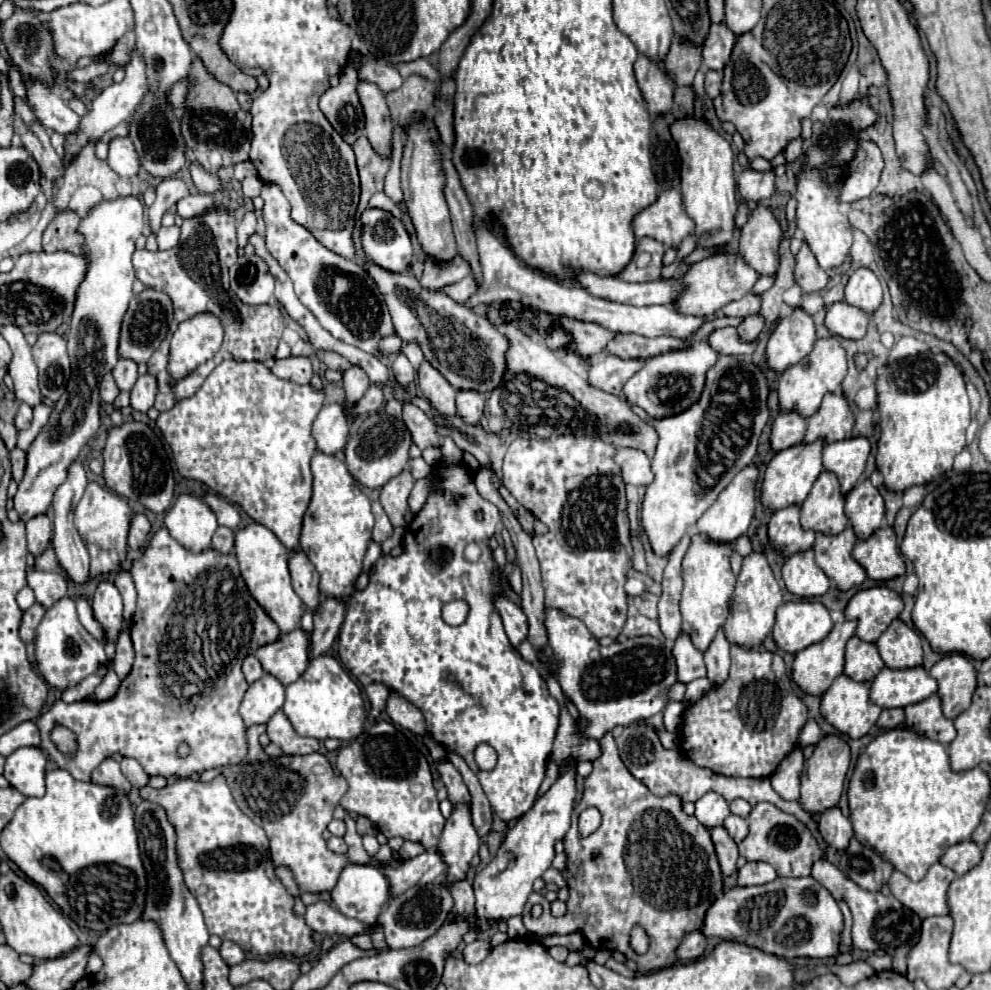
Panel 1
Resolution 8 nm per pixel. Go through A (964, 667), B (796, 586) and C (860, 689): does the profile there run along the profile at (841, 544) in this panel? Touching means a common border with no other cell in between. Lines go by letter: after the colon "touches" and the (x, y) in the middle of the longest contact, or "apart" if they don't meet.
A: apart
B: touches (820, 567)
C: apart

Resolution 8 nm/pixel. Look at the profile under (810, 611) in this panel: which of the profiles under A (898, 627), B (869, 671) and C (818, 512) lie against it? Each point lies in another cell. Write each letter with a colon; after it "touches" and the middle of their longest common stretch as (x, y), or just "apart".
A: apart
B: apart
C: apart

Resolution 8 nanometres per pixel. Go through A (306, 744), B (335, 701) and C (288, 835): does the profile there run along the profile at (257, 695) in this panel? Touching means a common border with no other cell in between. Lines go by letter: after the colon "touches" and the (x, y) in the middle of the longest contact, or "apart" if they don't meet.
A: touches (272, 715)
B: touches (284, 698)
C: touches (256, 724)

